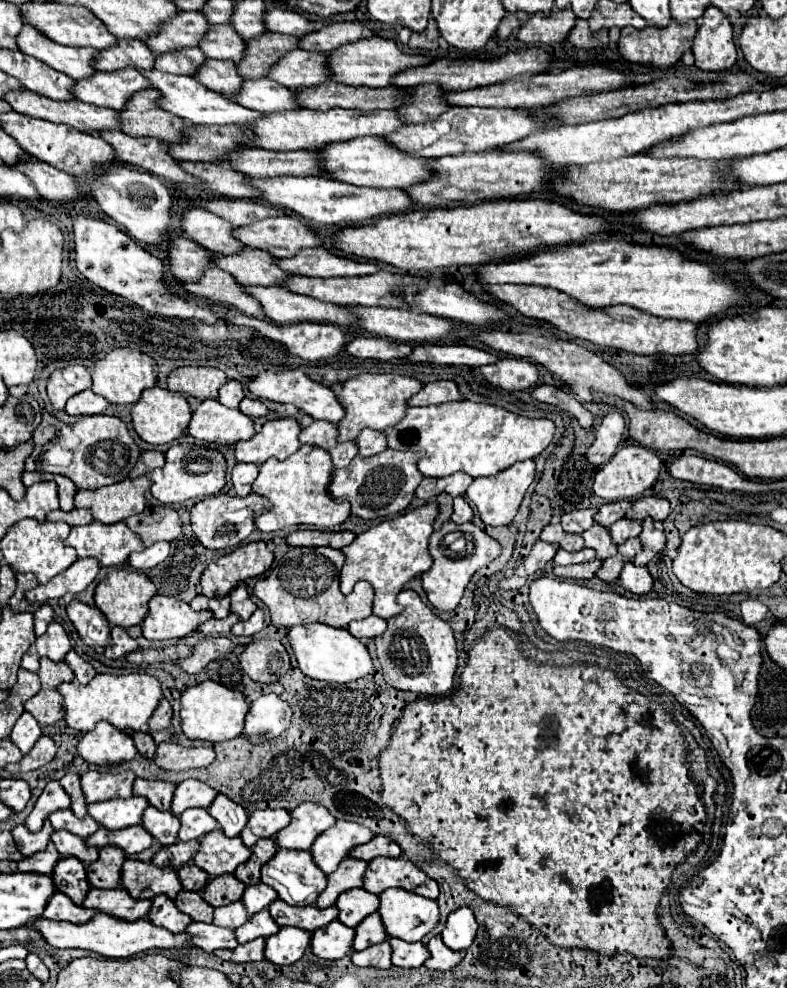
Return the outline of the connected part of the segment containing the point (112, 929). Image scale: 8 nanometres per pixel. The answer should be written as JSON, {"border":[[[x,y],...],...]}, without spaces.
{"border":[[[97,913],[89,923],[83,925],[73,925],[73,923],[61,923],[61,921],[49,921],[49,919],[37,919],[33,923],[41,935],[45,937],[45,941],[57,949],[89,949],[95,951],[103,957],[109,959],[129,959],[133,955],[151,951],[151,949],[187,949],[191,947],[189,941],[189,933],[169,933],[167,929],[161,929],[157,925],[153,925],[149,919],[141,919],[141,921],[121,921],[117,917],[109,917],[107,913]]]}

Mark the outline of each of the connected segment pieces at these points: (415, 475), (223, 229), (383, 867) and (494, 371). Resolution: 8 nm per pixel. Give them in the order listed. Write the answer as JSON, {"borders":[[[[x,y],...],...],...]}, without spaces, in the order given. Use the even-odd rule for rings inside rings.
{"borders":[[[[363,429],[361,435],[355,441],[357,441],[359,453],[363,457],[357,455],[349,463],[349,467],[335,469],[331,485],[329,485],[329,493],[333,495],[333,499],[349,501],[351,503],[351,513],[361,517],[361,519],[391,517],[391,515],[397,515],[399,511],[407,509],[411,499],[415,497],[417,485],[423,479],[421,471],[417,469],[417,461],[421,459],[421,453],[387,449],[385,433],[375,431],[375,429]],[[369,455],[373,455],[373,457],[369,457]]],[[[189,209],[183,217],[183,231],[213,253],[241,253],[241,249],[247,249],[247,245],[241,245],[233,237],[233,225],[229,221],[205,209]]],[[[375,857],[369,861],[363,889],[369,893],[383,893],[389,887],[407,889],[411,893],[437,899],[439,885],[433,881],[427,873],[423,873],[417,865],[413,865],[409,859],[393,859],[393,857]]],[[[499,359],[497,363],[481,367],[481,373],[485,379],[501,389],[507,391],[523,391],[529,387],[535,387],[539,381],[539,369],[531,361],[525,359]]]]}

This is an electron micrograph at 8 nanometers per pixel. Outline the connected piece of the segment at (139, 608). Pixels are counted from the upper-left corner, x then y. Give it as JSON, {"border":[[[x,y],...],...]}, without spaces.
{"border":[[[113,571],[95,591],[95,603],[111,625],[139,625],[147,615],[147,603],[155,595],[155,585],[139,571]]]}

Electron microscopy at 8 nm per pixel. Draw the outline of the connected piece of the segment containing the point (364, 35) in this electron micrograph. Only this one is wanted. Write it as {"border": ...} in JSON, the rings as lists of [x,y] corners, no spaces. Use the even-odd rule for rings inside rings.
{"border":[[[341,21],[341,23],[333,23],[327,27],[321,27],[305,37],[299,39],[299,47],[301,49],[309,49],[309,51],[335,51],[341,45],[353,43],[353,41],[361,41],[361,39],[369,39],[375,37],[375,33],[367,27],[363,27],[361,23],[351,23],[351,21]]]}

